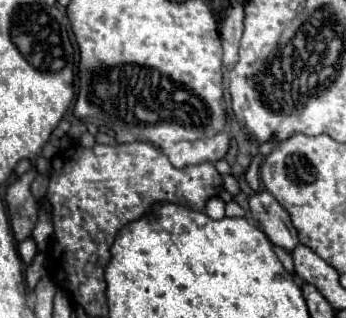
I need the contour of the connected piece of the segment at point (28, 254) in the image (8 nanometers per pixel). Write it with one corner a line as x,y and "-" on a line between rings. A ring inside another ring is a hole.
27,237
23,243
19,243
19,255
21,255
21,259
23,259
27,265
33,261
35,253
37,253
37,245
35,245
33,237

